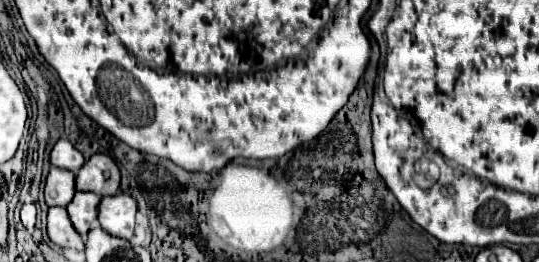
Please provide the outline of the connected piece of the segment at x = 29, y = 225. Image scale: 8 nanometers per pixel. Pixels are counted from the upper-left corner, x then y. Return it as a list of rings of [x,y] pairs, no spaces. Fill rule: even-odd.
[[[24,204],[20,211],[20,219],[24,227],[33,233],[36,224],[37,209],[34,204]]]

